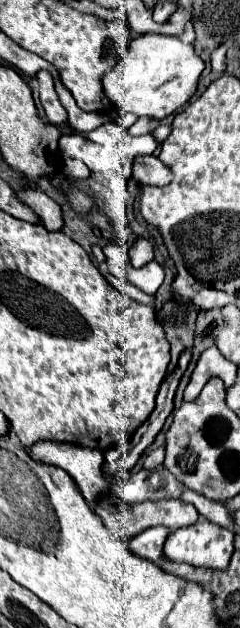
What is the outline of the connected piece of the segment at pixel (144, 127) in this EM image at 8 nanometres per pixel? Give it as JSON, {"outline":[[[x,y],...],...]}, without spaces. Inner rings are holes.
{"outline":[[[139,117],[139,121],[135,125],[131,125],[128,129],[129,135],[145,135],[145,133],[153,133],[153,129],[157,127],[159,123],[149,123],[149,119],[145,117]]]}

